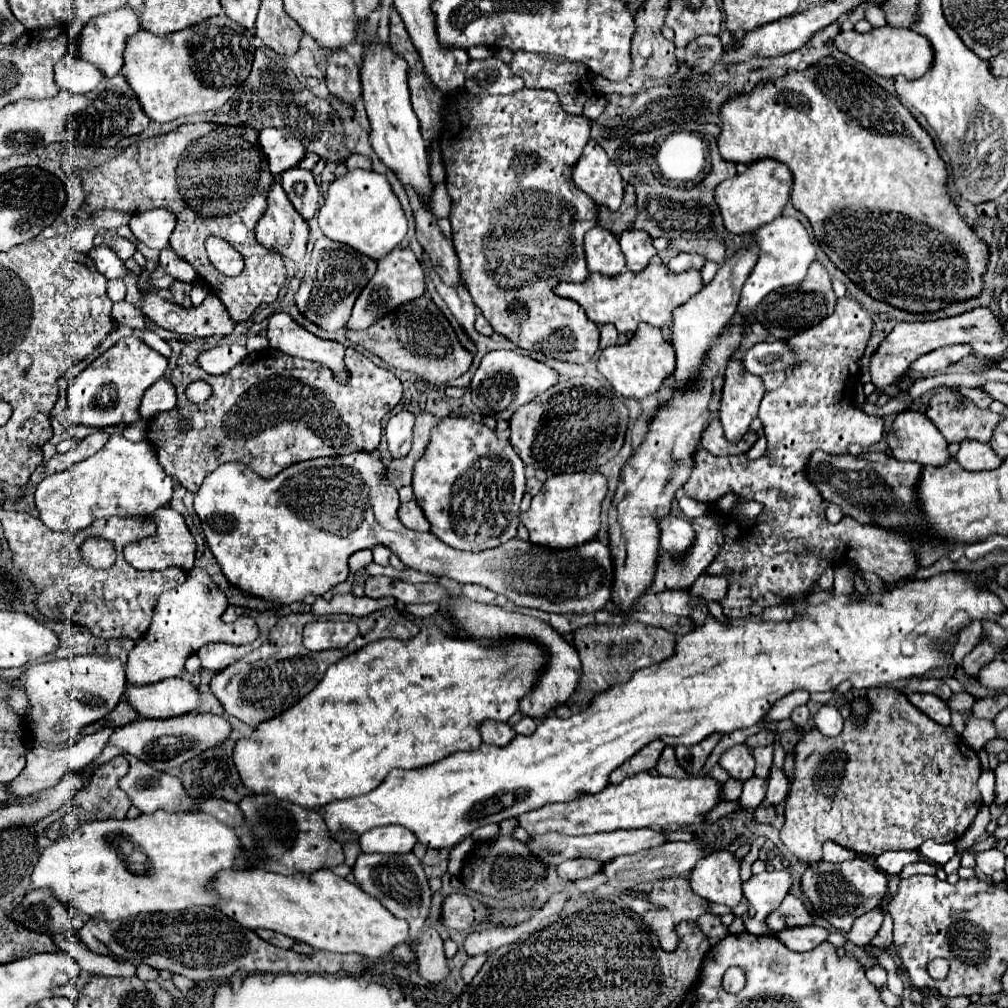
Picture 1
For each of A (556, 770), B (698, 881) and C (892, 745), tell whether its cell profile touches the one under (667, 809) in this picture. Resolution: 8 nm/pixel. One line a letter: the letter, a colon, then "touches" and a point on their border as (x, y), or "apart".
A: touches (564, 801)
B: apart
C: apart

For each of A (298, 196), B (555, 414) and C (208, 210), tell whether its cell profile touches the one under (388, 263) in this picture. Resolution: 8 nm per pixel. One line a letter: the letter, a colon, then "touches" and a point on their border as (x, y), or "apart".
A: apart
B: apart
C: apart

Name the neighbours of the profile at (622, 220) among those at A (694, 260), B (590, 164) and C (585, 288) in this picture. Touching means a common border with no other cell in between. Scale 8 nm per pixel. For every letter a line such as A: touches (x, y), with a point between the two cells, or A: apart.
A: apart
B: touches (620, 203)
C: apart

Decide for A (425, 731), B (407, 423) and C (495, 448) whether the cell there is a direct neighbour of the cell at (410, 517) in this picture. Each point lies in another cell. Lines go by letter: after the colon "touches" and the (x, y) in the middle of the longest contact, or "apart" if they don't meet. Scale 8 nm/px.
A: apart
B: apart
C: touches (423, 513)

